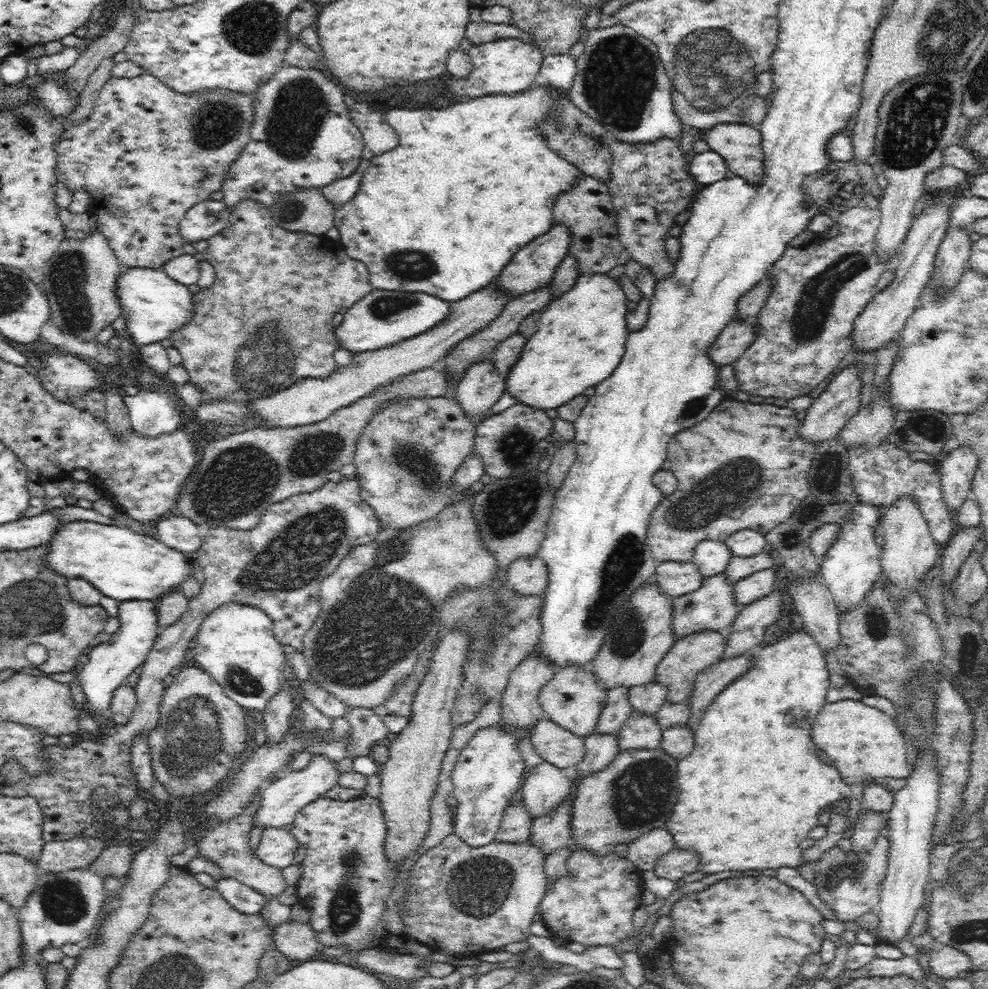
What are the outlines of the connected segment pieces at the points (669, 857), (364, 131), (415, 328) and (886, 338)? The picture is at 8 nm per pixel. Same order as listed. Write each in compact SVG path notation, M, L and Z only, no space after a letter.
M675 847L668 854L661 856L653 869L656 876L678 881L684 876L690 876L700 868L700 856L692 850L682 850Z
M356 102L349 109L352 123L363 137L363 156L370 159L392 150L398 144L398 136L385 120L385 114L376 110L370 102Z
M373 289L348 308L339 327L334 328L334 335L339 346L352 353L378 350L434 328L448 316L450 304L450 301L428 294Z
M956 192L934 193L932 204L915 216L905 242L896 255L899 264L895 269L894 280L884 290L875 290L873 299L854 320L852 348L858 351L876 350L877 352L892 339L900 339L901 330L916 310L920 295L934 272L936 254L949 227L950 208L956 197L959 197Z

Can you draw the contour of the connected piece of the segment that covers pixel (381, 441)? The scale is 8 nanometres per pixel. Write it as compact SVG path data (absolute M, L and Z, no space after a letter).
M453 394L444 397L426 397L424 399L418 397L407 398L406 400L402 399L401 401L396 401L394 404L388 405L382 412L377 411L376 414L374 414L370 422L363 428L363 433L357 437L353 464L356 466L355 478L360 485L360 496L364 499L366 504L370 505L370 507L376 511L378 522L382 528L392 527L394 529L404 530L423 520L434 518L436 515L440 514L448 504L461 501L469 494L462 490L455 490L455 486L453 486L453 476L456 470L458 470L458 467L464 462L464 459L474 451L476 424L474 424L471 419L472 418L464 413L464 409L462 409L460 403Z

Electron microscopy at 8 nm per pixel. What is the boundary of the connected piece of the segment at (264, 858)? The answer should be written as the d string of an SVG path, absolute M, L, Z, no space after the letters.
M266 827L255 855L262 862L282 870L294 863L298 848L298 841L290 831L281 827Z

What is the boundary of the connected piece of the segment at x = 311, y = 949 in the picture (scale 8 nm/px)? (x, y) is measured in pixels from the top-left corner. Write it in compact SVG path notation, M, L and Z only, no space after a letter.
M292 919L274 928L273 943L274 948L288 957L290 962L297 964L308 961L320 948L310 923Z

